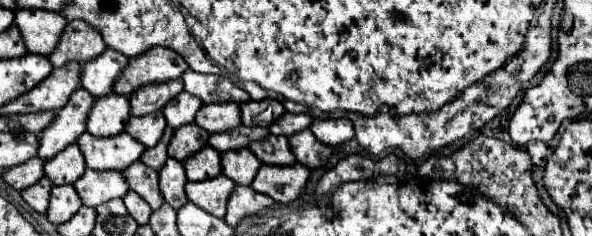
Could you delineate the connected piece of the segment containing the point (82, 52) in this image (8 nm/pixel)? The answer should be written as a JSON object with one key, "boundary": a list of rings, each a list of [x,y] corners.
{"boundary":[[[73,20],[73,22],[67,22],[57,48],[49,54],[49,62],[55,68],[63,66],[69,60],[87,62],[87,60],[93,60],[95,56],[99,56],[105,48],[107,46],[99,32],[91,30],[87,22]]]}

